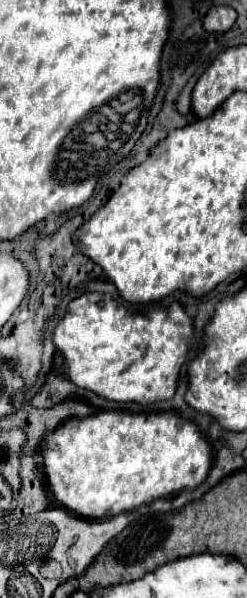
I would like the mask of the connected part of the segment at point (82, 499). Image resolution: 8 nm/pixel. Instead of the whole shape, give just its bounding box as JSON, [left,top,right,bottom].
[39,412,211,518]

